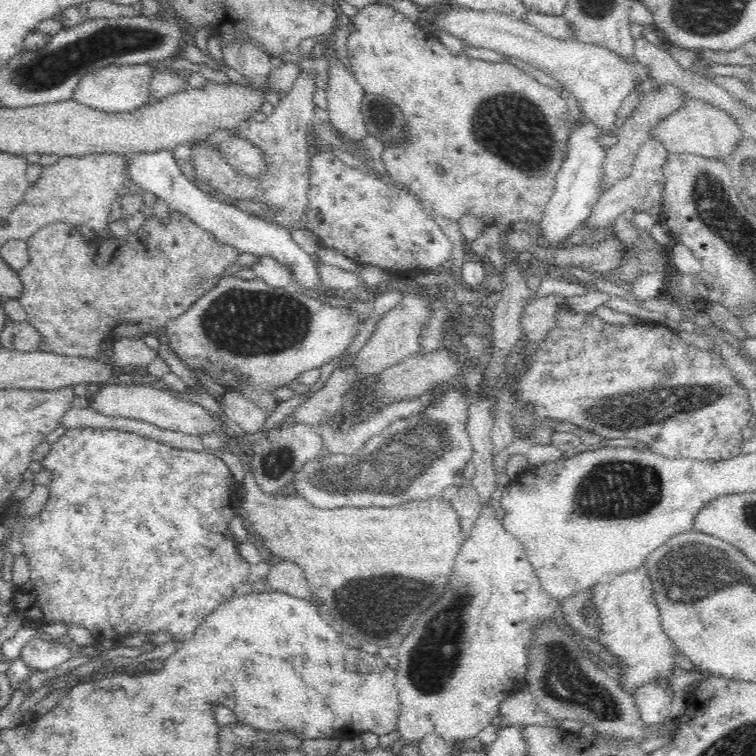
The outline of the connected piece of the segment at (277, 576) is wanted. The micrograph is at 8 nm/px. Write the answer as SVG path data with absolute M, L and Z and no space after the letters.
M278 562L271 566L267 574L267 585L270 590L286 592L290 596L302 599L314 598L306 580L303 569L294 562Z

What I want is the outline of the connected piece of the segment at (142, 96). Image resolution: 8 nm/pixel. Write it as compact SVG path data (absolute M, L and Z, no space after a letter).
M155 64L118 65L90 72L82 77L80 84L74 89L73 99L94 110L109 113L127 113L135 111L146 104L151 97L150 80L158 70Z

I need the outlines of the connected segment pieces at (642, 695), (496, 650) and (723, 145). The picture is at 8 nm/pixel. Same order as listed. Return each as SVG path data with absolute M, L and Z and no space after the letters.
M646 682L640 688L634 688L632 696L645 726L662 724L664 720L668 720L672 698L666 693L665 686L658 682Z
M490 502L481 504L480 516L478 516L478 520L476 520L476 524L474 524L474 528L472 528L472 532L468 533L468 536L470 536L470 538L466 538L464 546L460 548L458 560L456 560L456 564L454 564L454 572L452 572L452 578L450 578L450 588L446 590L446 594L442 596L442 600L440 600L438 604L434 604L432 608L428 608L428 610L422 614L422 618L420 618L418 624L416 624L416 628L412 628L412 632L406 636L402 644L397 648L399 662L396 670L395 685L398 689L399 702L401 705L397 731L401 734L402 745L413 754L420 740L429 734L437 734L451 745L465 739L476 737L478 732L482 732L482 730L491 723L494 717L499 716L500 704L519 689L524 688L524 678L529 663L526 647L529 646L530 641L535 637L533 636L535 626L538 622L544 622L544 620L552 618L554 612L559 609L559 601L552 598L542 588L531 563L527 560L522 543L503 527L502 521L497 519L496 511Z
M688 98L674 114L660 120L650 130L650 137L660 141L672 154L694 154L726 161L746 136L730 113L712 107L706 100Z

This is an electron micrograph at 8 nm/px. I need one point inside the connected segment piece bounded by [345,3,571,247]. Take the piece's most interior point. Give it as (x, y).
(503, 171)

